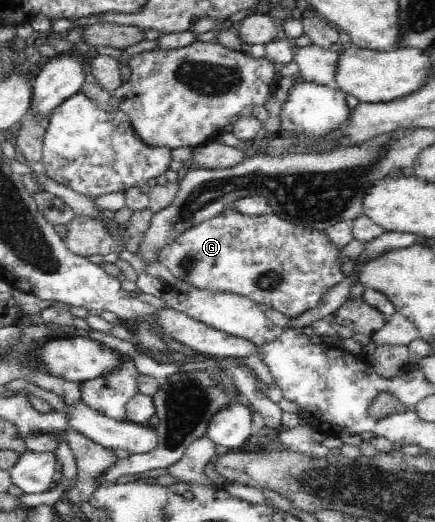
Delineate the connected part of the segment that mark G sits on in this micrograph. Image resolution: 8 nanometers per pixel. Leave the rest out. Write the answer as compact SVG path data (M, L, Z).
M230 206L218 216L185 230L173 241L162 246L157 252L157 260L176 278L186 279L195 287L222 289L246 295L254 302L266 304L267 308L278 310L292 319L315 309L326 292L344 278L340 269L340 254L342 248L336 247L330 241L326 231L295 225L274 214L246 216Z

